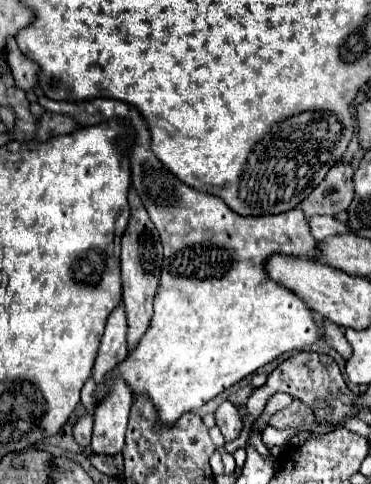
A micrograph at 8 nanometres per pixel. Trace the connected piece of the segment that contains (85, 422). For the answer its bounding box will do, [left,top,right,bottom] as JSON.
[73,414,93,448]

